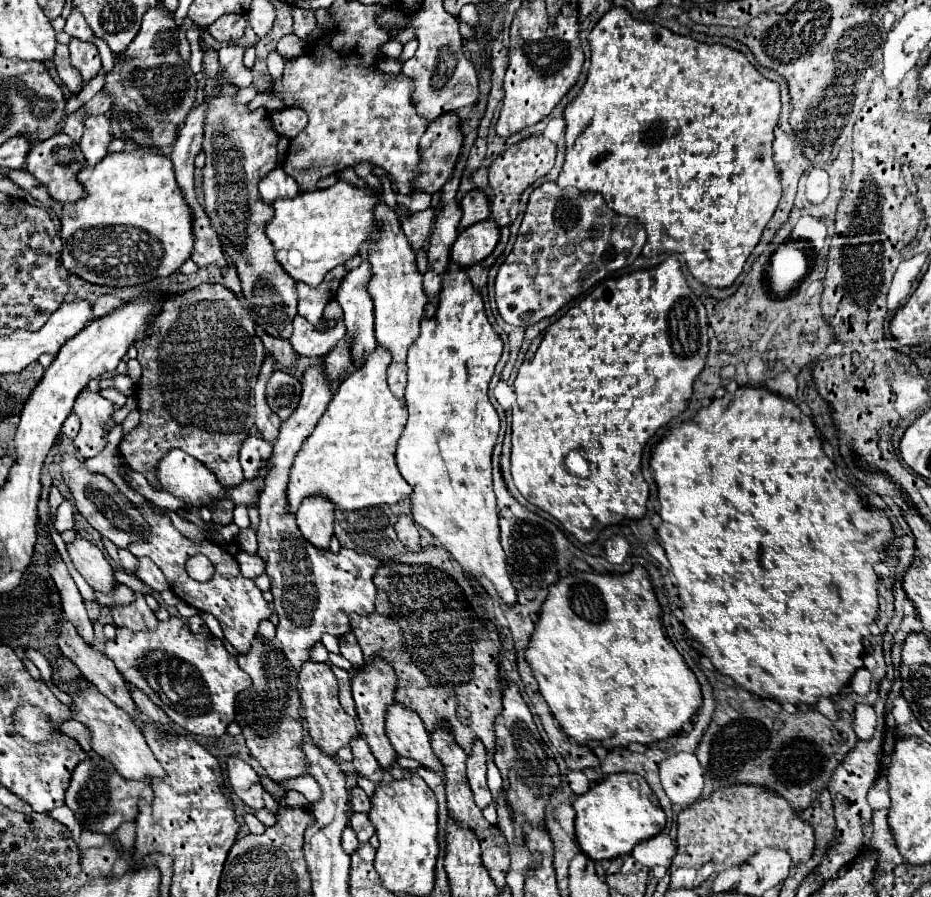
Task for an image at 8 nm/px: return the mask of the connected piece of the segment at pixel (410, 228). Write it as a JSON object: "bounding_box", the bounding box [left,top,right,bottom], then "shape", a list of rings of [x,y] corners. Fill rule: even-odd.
{"bounding_box":[402,208,436,252],"shape":[[[426,208],[424,212],[412,214],[410,218],[402,220],[402,230],[404,230],[404,234],[406,234],[408,242],[410,242],[410,248],[414,252],[424,248],[424,242],[426,242],[428,234],[430,234],[430,224],[434,220],[434,214],[436,214],[434,210]]]}

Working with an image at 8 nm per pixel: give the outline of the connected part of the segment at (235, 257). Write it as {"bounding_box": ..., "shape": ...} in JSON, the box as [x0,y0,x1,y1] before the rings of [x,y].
{"bounding_box":[202,46,296,338],"shape":[[[202,46],[202,72],[206,78],[204,100],[208,102],[206,120],[204,120],[204,194],[206,204],[204,210],[220,236],[222,248],[228,258],[238,268],[238,276],[242,280],[242,294],[248,310],[258,326],[266,330],[266,334],[276,338],[292,336],[292,320],[296,316],[296,282],[278,266],[274,260],[274,246],[264,234],[264,226],[268,218],[272,218],[274,210],[266,204],[258,192],[258,182],[272,168],[278,166],[278,132],[272,128],[270,112],[266,108],[250,110],[246,104],[234,100],[238,86],[226,84],[220,94],[212,92],[218,86],[218,52],[212,46]]]}

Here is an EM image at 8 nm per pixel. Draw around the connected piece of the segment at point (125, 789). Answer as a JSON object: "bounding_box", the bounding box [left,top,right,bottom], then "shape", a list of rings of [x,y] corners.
{"bounding_box":[66,756,152,834],"shape":[[[90,756],[80,762],[72,774],[72,782],[66,790],[66,806],[76,814],[82,828],[114,834],[122,822],[132,822],[138,816],[138,800],[152,800],[152,788],[148,782],[126,780],[118,774],[118,770],[100,756]]]}

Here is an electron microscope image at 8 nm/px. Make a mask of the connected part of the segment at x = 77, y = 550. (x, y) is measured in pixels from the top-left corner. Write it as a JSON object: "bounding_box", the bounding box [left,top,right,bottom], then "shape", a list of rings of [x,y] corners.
{"bounding_box":[66,536,116,594],"shape":[[[76,536],[70,544],[66,544],[66,550],[70,554],[74,568],[82,574],[82,578],[94,590],[106,594],[114,588],[116,580],[112,574],[112,566],[104,558],[104,554],[98,550],[98,546],[94,546],[92,542],[88,542],[82,536]]]}

